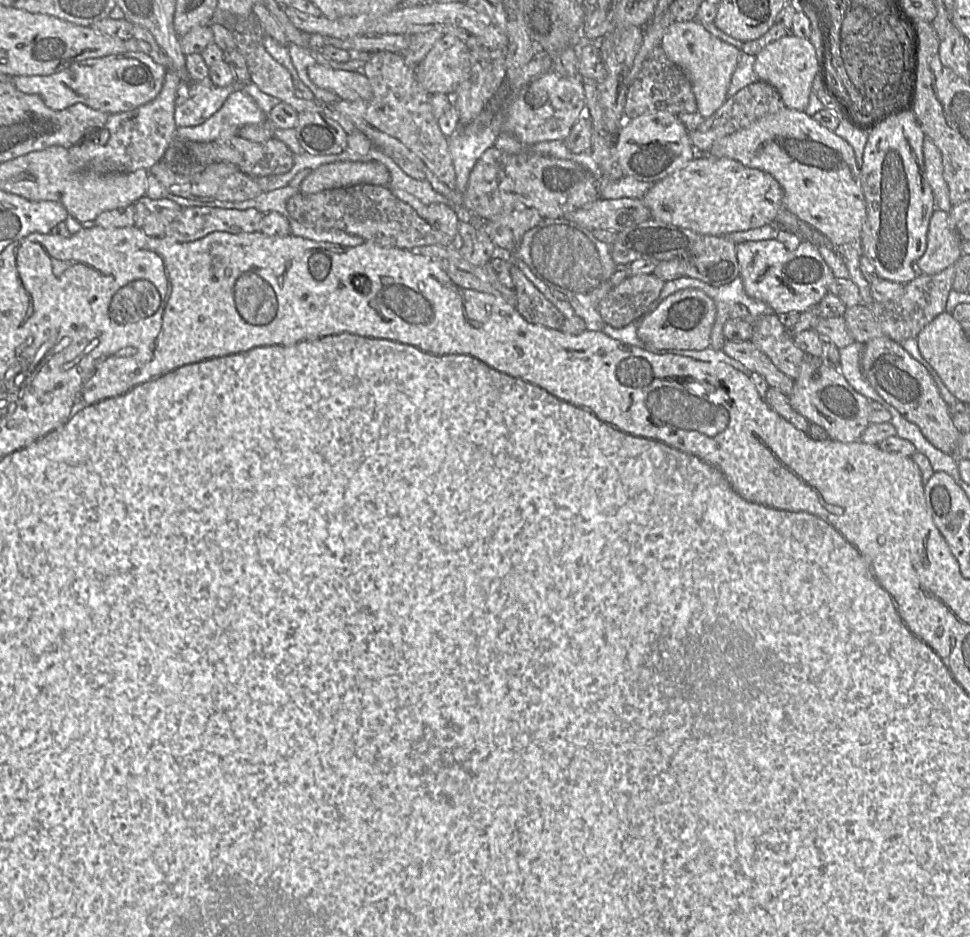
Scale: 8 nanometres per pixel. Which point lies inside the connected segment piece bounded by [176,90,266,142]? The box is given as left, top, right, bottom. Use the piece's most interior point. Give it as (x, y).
(239, 109)

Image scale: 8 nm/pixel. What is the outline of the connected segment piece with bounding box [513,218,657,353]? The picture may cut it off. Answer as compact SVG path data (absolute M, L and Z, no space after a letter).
M546 218L523 235L513 254L514 259L521 259L557 298L570 303L575 315L584 320L587 330L603 332L610 338L653 353L657 349L638 338L637 322L616 329L602 320L598 306L613 288L611 277L616 264L612 258L612 246L596 239L589 229L565 218Z

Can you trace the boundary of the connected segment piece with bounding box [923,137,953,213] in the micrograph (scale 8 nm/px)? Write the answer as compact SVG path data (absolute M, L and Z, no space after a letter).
M930 138L923 143L925 174L934 194L936 209L949 213L953 205L949 198L949 188L943 177L943 160L940 150Z

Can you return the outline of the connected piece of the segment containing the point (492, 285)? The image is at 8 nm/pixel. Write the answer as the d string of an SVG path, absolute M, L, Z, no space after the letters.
M457 242L449 246L425 245L415 248L407 250L416 250L417 253L429 257L459 287L492 294L516 307L515 290L499 282L489 262L483 266L475 266L466 261L457 251Z

